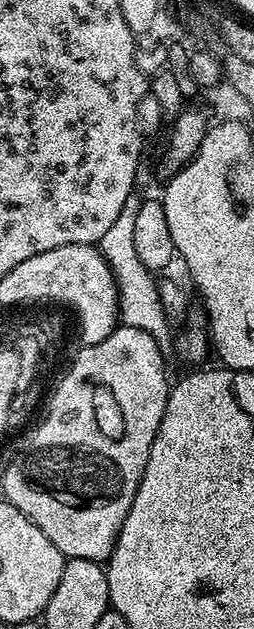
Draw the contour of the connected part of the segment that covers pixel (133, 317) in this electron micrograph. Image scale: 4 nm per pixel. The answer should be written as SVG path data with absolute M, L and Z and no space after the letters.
M138 192L128 195L120 209L114 224L107 229L107 232L97 244L98 251L107 260L113 275L117 279L117 296L118 296L118 318L120 322L127 327L143 329L155 337L156 343L160 347L160 353L166 359L172 358L175 353L175 343L173 332L169 326L169 318L162 301L160 299L159 284L154 272L151 272L143 265L143 261L135 252L135 226L136 215L139 214L143 199L139 197Z

